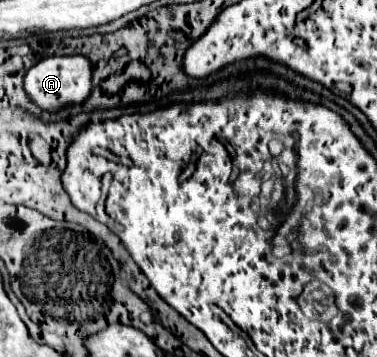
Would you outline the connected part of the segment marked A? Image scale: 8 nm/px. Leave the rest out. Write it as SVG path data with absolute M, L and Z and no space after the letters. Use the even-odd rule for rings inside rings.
M48 56L28 70L24 78L24 90L40 108L56 112L66 104L82 104L90 96L90 78L92 64L86 56Z

